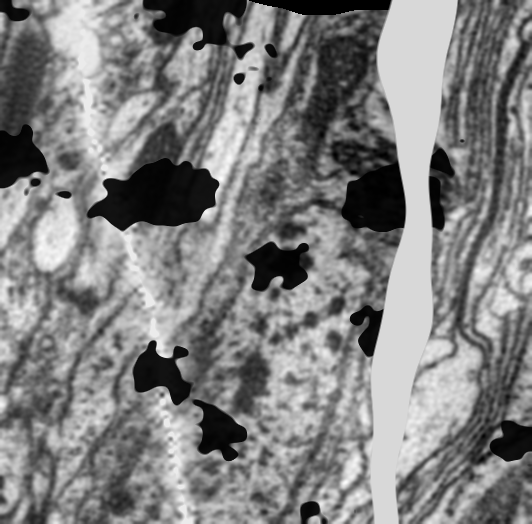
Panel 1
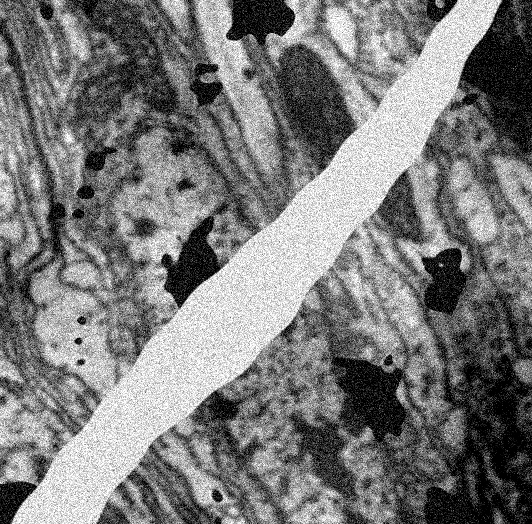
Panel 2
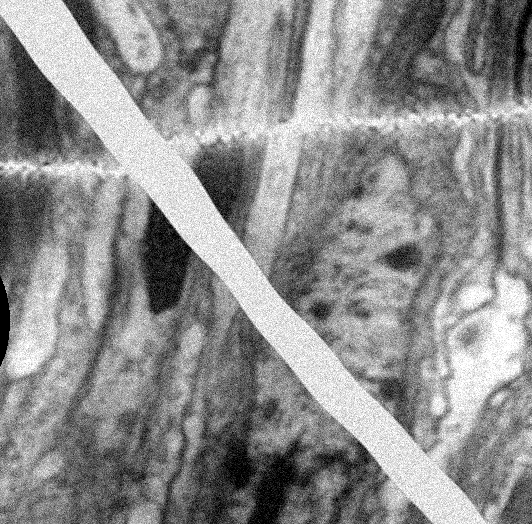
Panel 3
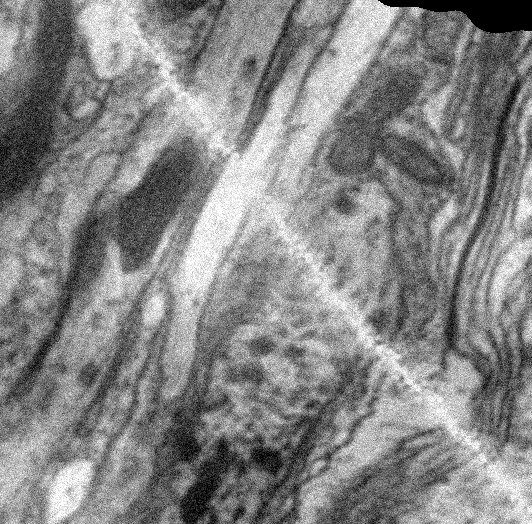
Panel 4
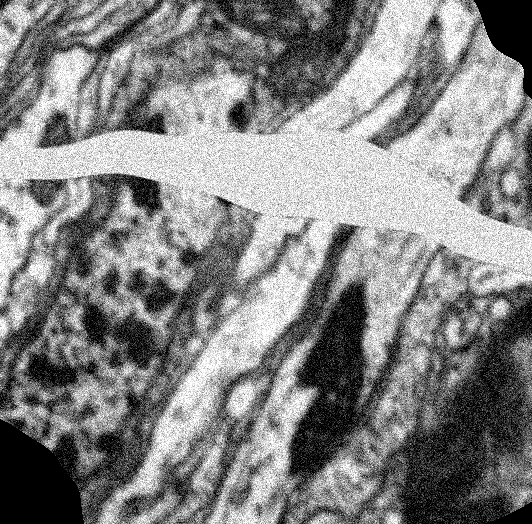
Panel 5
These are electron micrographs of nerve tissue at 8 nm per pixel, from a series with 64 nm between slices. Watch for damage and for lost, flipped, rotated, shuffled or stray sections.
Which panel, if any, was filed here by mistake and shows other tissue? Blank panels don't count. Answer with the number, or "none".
none

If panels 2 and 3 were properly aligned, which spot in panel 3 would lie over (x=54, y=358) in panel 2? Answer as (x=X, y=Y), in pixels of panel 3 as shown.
(x=511, y=371)

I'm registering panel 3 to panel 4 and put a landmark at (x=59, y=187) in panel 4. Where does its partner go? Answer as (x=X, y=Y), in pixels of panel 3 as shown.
(x=75, y=236)

